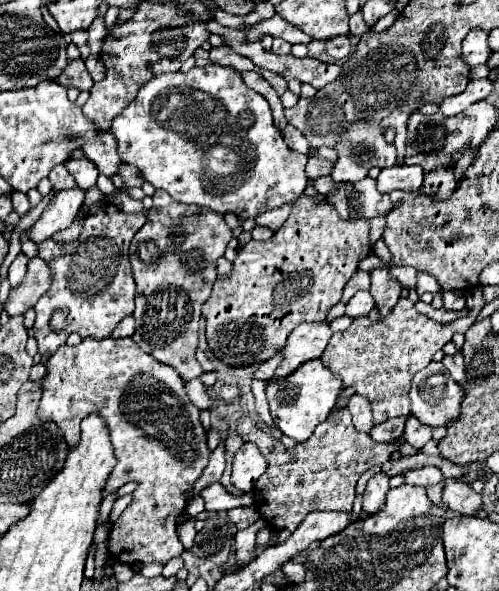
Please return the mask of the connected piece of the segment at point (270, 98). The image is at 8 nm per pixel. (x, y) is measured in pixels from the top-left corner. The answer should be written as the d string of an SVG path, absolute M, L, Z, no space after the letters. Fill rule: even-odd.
M250 71L250 73L242 73L242 79L244 79L244 83L250 87L250 89L254 89L254 91L258 91L268 103L270 103L270 107L272 107L272 115L274 115L274 123L276 123L276 127L278 129L284 129L286 127L286 119L284 119L284 113L282 113L282 103L280 103L280 97L278 97L278 93L268 85L268 81L264 81L262 79L262 75L260 73L256 73L256 71Z

